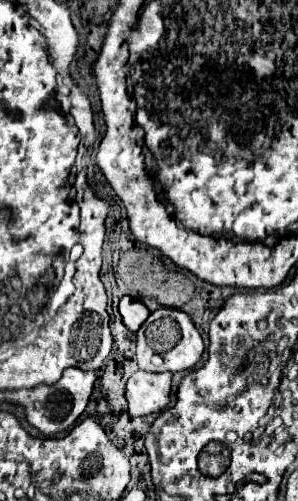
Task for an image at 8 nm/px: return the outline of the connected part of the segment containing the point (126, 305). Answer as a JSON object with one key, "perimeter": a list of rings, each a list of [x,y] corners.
{"perimeter":[[[122,296],[120,298],[120,314],[122,314],[122,320],[128,326],[128,330],[136,332],[140,328],[140,324],[144,324],[144,320],[148,318],[150,310],[140,300]]]}

